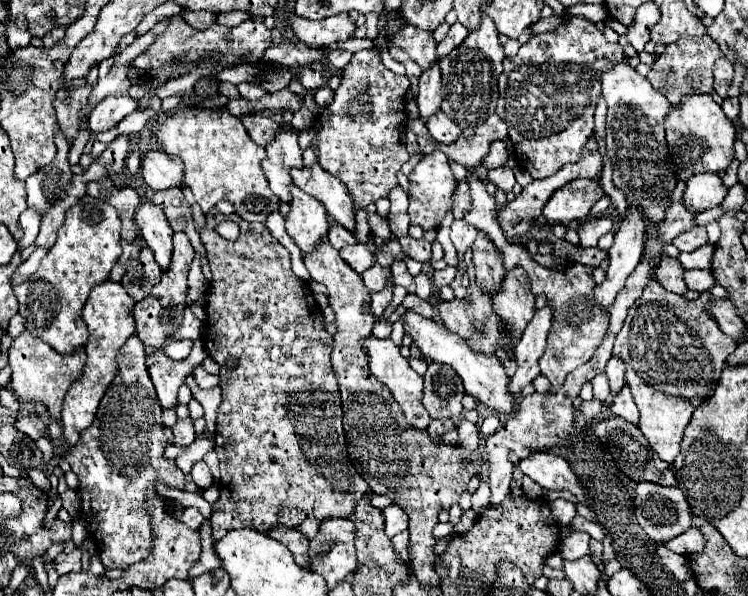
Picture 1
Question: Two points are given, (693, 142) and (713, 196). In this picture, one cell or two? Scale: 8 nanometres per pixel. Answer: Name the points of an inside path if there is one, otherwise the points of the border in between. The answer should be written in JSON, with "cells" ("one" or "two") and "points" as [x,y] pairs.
{"cells":"two","points":[[686,182],[688,181],[688,179],[690,179],[690,177],[693,177],[694,175],[699,175],[700,173],[712,172],[718,174]]}

